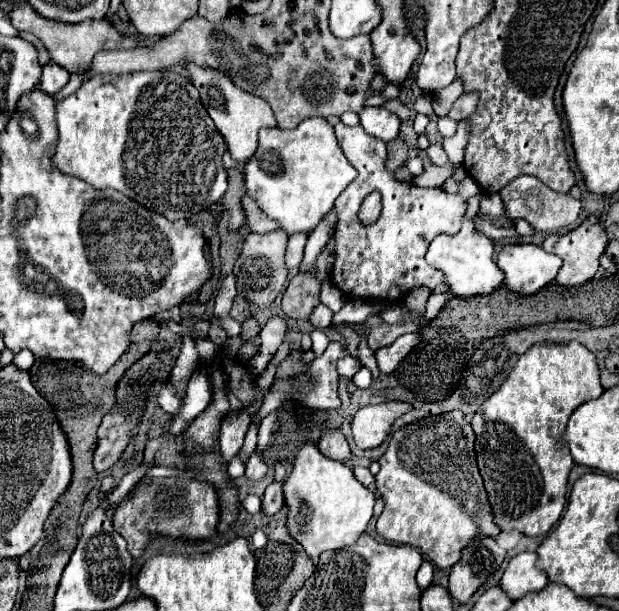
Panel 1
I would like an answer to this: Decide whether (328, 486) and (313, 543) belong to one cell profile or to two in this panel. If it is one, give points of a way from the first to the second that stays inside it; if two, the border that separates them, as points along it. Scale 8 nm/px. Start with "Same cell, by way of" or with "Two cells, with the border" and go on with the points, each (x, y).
Same cell, by way of (316, 514)

